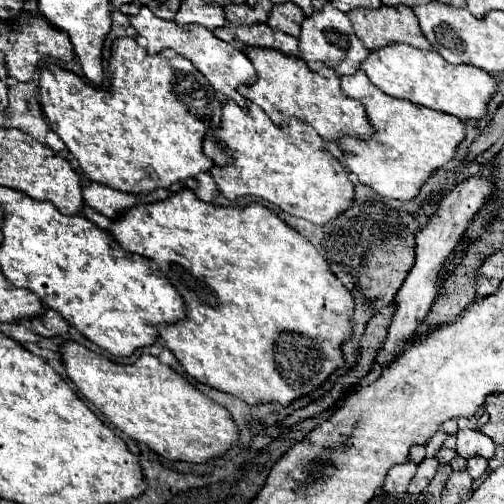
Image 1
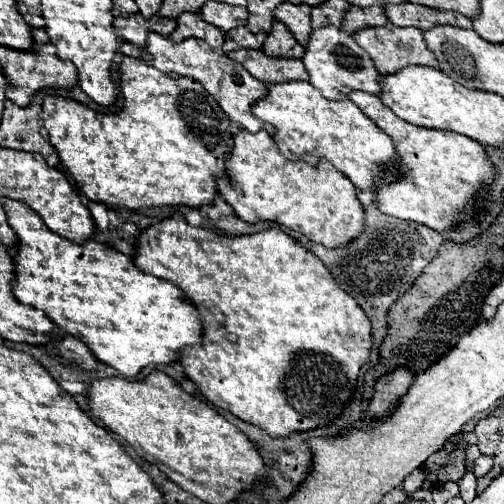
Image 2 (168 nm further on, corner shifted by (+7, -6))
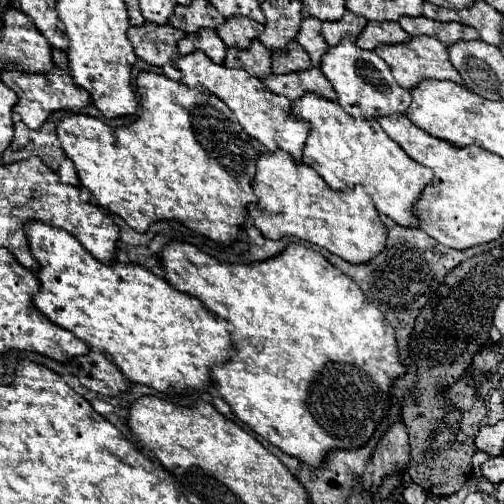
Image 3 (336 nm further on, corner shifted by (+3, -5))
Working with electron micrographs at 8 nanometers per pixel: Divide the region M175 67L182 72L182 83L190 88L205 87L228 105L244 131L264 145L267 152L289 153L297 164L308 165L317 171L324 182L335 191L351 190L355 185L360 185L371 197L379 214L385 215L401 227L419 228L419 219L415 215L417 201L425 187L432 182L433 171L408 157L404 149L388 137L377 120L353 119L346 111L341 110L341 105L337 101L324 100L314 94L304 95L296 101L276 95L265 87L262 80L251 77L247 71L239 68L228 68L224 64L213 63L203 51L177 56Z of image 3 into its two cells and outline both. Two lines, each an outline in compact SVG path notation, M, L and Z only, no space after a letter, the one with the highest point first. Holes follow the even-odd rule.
M203 51L177 56L175 67L182 72L182 83L190 88L205 87L212 95L219 97L224 104L228 105L244 131L264 145L267 152L285 151L292 156L294 162L303 164L303 150L310 134L311 125L292 114L293 101L291 99L269 91L262 80L251 77L247 71L213 63Z
M314 94L293 101L292 114L311 125L303 150L303 164L317 171L335 191L351 190L360 185L371 197L379 214L401 227L419 228L419 219L415 215L417 201L432 182L433 171L408 157L377 120L353 119L341 110L337 101L324 100Z

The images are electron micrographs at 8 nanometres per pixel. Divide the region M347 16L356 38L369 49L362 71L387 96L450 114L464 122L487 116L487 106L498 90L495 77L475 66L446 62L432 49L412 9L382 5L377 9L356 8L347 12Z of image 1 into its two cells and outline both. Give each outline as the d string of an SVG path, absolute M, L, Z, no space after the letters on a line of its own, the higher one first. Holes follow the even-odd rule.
M382 5L377 9L356 8L347 12L347 16L352 22L356 38L359 38L369 51L380 50L384 46L396 43L407 44L419 50L432 50L430 42L421 30L419 19L407 6Z
M389 44L369 51L362 71L371 83L389 97L409 101L431 110L450 114L462 121L483 120L487 106L498 90L495 77L468 64L451 64L435 50L419 50L407 44Z

